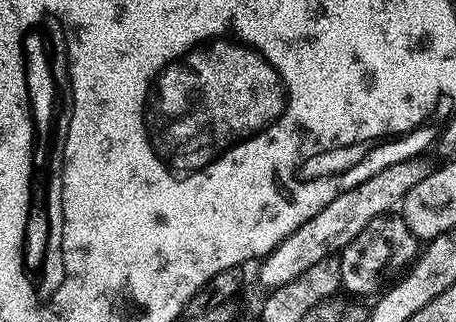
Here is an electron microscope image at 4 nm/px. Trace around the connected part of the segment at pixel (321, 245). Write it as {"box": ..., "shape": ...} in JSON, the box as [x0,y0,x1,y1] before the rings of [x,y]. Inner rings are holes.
{"box":[259,156,430,288],"shape":[[[417,156],[398,164],[390,164],[390,168],[382,168],[382,172],[370,176],[370,180],[362,180],[362,184],[330,200],[330,204],[326,204],[326,208],[322,208],[318,216],[310,216],[310,220],[306,220],[302,228],[290,232],[290,236],[286,236],[286,240],[278,243],[259,263],[260,282],[264,288],[290,284],[290,280],[302,276],[302,272],[318,264],[318,260],[339,255],[346,244],[350,244],[350,240],[354,240],[354,236],[358,236],[358,232],[362,232],[362,228],[370,224],[370,220],[385,217],[389,212],[395,211],[403,202],[406,192],[410,192],[414,184],[426,180],[430,169],[430,163],[426,159],[427,157]]]}

